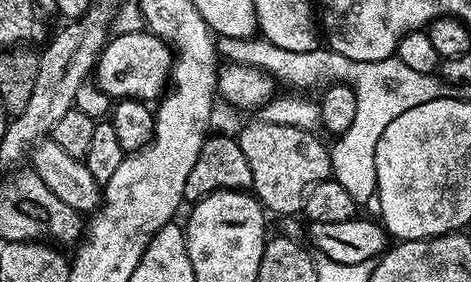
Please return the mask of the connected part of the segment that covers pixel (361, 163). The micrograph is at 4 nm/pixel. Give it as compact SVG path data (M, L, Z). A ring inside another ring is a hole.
M319 46L313 53L313 76L345 76L343 83L350 84L355 90L355 122L336 137L329 148L329 157L333 163L332 175L341 181L343 190L355 198L372 197L377 190L375 174L375 150L379 138L399 114L412 110L414 106L423 106L423 102L444 100L450 95L450 85L440 75L428 72L418 74L404 62L399 62L396 54L383 58L379 62L355 62L343 58L343 54L328 46Z

